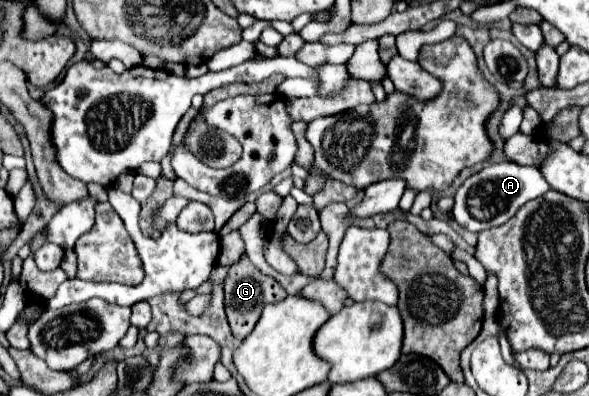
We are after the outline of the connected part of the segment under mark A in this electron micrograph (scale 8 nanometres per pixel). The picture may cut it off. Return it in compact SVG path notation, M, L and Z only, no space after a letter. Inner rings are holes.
M515 162L489 164L483 170L469 176L459 186L459 190L455 192L455 204L451 214L455 222L465 230L483 232L509 222L525 202L541 196L547 190L549 190L549 184L545 184L543 174L535 166L521 166Z

